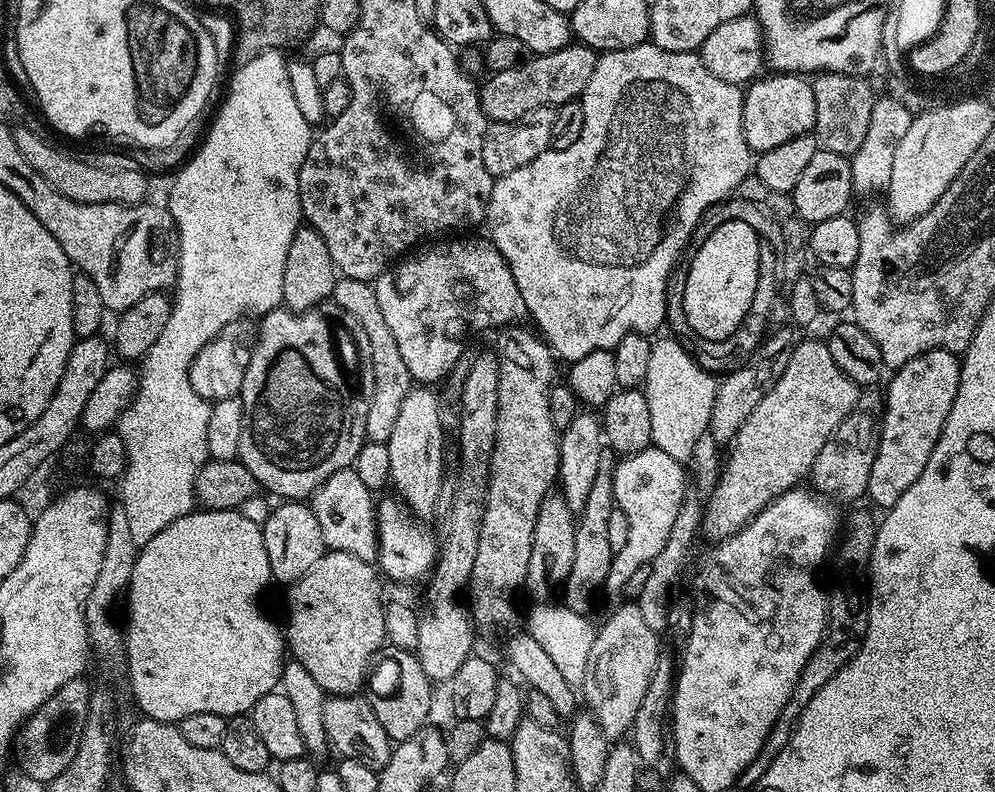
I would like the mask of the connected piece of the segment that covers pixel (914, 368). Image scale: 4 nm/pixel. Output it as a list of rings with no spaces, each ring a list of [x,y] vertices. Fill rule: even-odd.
[[[941,348],[930,350],[895,369],[891,376],[887,381],[888,393],[882,396],[878,454],[874,454],[866,493],[867,499],[872,499],[880,510],[892,508],[926,470],[926,462],[930,462],[930,454],[944,429],[946,414],[954,406],[954,394],[958,394],[960,360],[957,353]]]

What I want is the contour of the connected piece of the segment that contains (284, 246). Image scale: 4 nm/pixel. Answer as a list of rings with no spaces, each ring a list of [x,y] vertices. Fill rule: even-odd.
[[[267,48],[235,69],[237,72],[228,84],[228,97],[204,145],[191,153],[192,161],[173,178],[168,192],[166,207],[176,223],[178,237],[172,313],[158,342],[139,361],[136,394],[114,425],[128,455],[128,465],[118,480],[118,504],[126,512],[127,525],[137,546],[150,542],[158,530],[166,530],[170,522],[193,511],[197,503],[198,470],[209,459],[206,422],[210,422],[212,409],[212,404],[190,386],[188,371],[197,354],[219,334],[222,326],[247,317],[247,312],[263,318],[281,307],[284,299],[282,274],[286,270],[286,253],[294,234],[302,227],[298,174],[314,135],[313,125],[302,118],[294,102],[288,77],[289,61],[284,60],[284,55],[283,51]]]

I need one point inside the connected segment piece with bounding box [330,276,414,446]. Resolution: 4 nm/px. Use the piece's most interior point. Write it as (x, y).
(391, 380)

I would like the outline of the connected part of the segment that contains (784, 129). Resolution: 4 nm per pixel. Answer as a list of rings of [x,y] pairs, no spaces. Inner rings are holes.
[[[768,74],[768,77],[766,76],[751,81],[744,94],[742,110],[744,133],[746,142],[756,154],[774,150],[774,146],[782,146],[782,142],[807,136],[816,127],[814,90],[811,83],[800,74]]]

